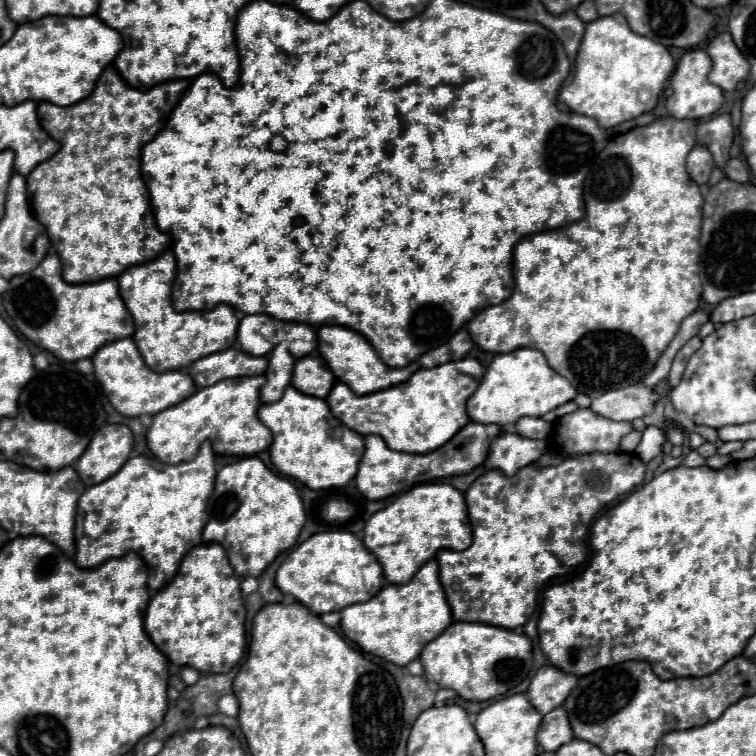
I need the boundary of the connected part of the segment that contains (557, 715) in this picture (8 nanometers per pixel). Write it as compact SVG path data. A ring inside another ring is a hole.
M554 708L554 712L548 712L538 728L538 744L548 750L556 752L562 744L570 742L574 738L572 726L568 720L568 712L564 708Z

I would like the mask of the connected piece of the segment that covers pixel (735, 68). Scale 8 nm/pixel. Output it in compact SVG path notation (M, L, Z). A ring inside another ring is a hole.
M728 32L718 34L708 44L706 52L710 54L710 58L714 62L712 72L710 72L712 84L720 86L722 90L734 90L738 86L738 82L748 78L750 64L742 56L742 52L738 52L738 48Z

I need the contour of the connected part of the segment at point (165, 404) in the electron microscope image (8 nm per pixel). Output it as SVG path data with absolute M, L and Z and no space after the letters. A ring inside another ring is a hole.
M122 338L122 340L114 340L110 344L104 344L92 356L92 362L96 368L96 378L102 384L102 390L106 392L108 400L122 416L132 416L132 418L142 416L142 414L154 416L196 392L196 384L188 372L170 370L170 372L158 374L158 372L150 370L144 364L132 338Z

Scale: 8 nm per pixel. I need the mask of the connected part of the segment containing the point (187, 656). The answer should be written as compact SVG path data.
M198 544L194 546L182 560L180 570L176 578L162 590L156 592L156 596L150 600L144 628L156 648L178 666L190 666L198 672L230 672L240 658L244 656L246 646L246 634L244 634L244 620L246 620L246 608L242 602L242 590L240 590L240 578L236 576L234 568L228 562L226 550L216 544Z

